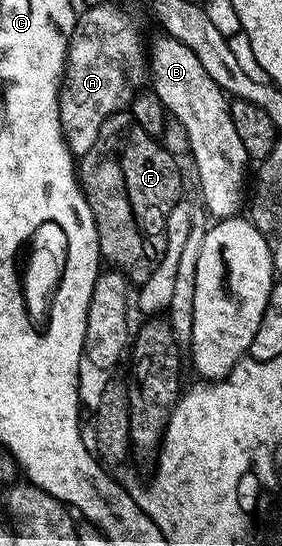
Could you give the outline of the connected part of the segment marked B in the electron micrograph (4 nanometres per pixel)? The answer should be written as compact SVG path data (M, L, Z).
M160 35L150 49L151 88L165 112L186 131L188 149L194 159L203 206L215 220L235 217L241 212L244 177L250 158L235 130L231 102L207 74L194 51L173 37Z

